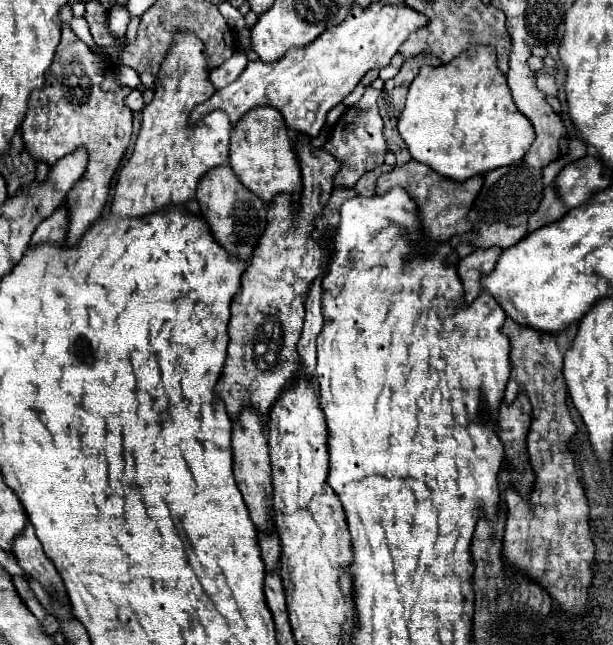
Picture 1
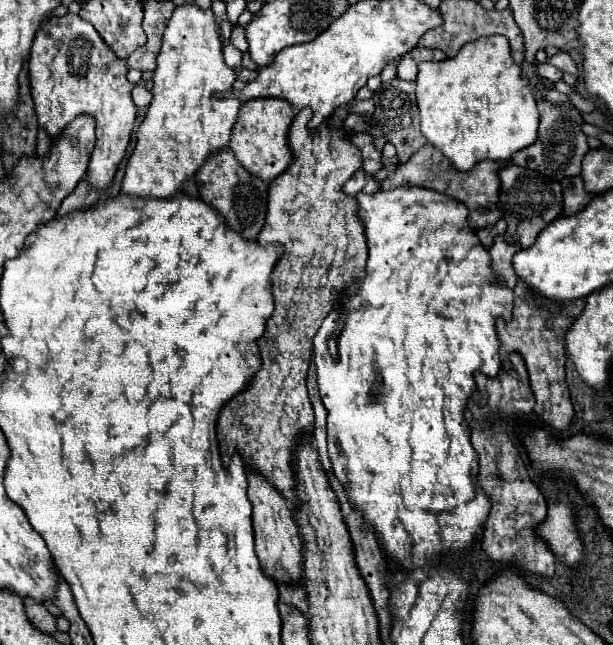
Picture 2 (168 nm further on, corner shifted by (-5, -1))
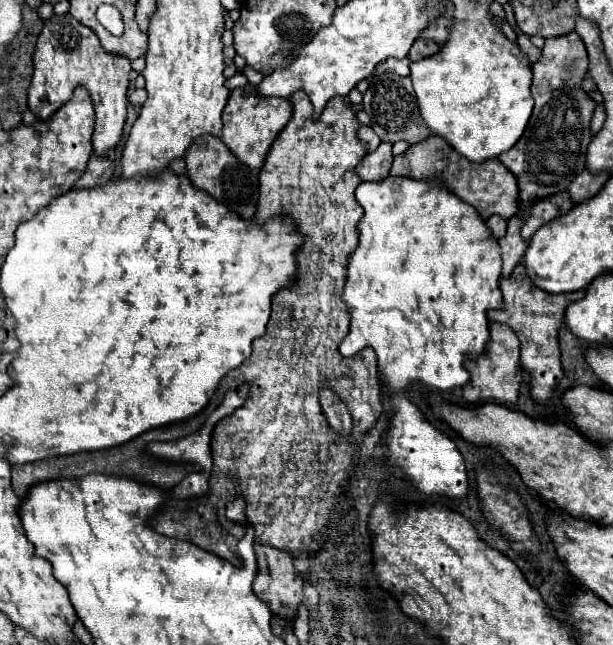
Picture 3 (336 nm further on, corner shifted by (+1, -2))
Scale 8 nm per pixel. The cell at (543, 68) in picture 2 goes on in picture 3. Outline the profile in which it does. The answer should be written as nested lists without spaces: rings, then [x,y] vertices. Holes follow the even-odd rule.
[[[575,31],[561,35],[559,39],[547,39],[541,59],[533,63],[533,115],[515,147],[499,155],[499,159],[509,167],[509,171],[515,173],[521,189],[521,201],[525,205],[519,217],[509,219],[507,235],[499,239],[499,247],[503,253],[503,277],[511,275],[513,267],[519,263],[527,249],[527,241],[521,237],[521,227],[517,225],[521,225],[521,217],[529,215],[531,203],[565,191],[571,179],[575,179],[575,175],[585,169],[587,147],[593,139],[591,117],[595,109],[593,99],[581,89],[581,81],[585,79],[587,71],[587,51]]]

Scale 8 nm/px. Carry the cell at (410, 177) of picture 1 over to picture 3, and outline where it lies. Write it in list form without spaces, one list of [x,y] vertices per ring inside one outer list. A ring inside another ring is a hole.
[[[431,135],[425,141],[411,145],[405,153],[397,155],[391,167],[391,175],[403,175],[413,179],[439,175],[445,179],[445,185],[449,187],[449,191],[461,197],[463,201],[471,203],[485,221],[491,215],[501,215],[503,219],[511,219],[513,215],[517,215],[517,209],[519,209],[517,179],[497,157],[485,159],[483,163],[471,163],[463,159],[463,155],[453,151],[453,147],[445,139],[439,139],[437,135]]]

